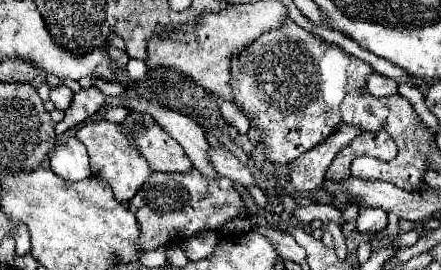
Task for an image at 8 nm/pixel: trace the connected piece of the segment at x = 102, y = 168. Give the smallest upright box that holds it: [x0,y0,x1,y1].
[75,119,153,203]

